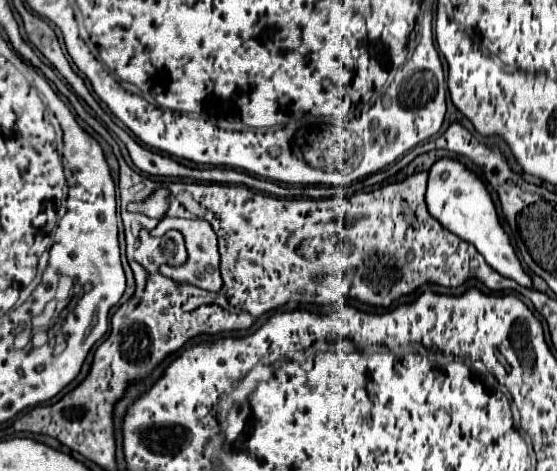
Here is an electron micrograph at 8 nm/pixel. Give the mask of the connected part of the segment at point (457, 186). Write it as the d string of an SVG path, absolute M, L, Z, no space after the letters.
M455 158L437 160L429 170L427 208L449 232L471 242L491 268L495 268L499 274L515 280L523 288L533 288L531 274L525 272L525 268L521 266L521 262L515 254L515 248L499 220L499 214L497 214L497 208L493 204L487 184L473 170L465 168L465 164L461 164Z

